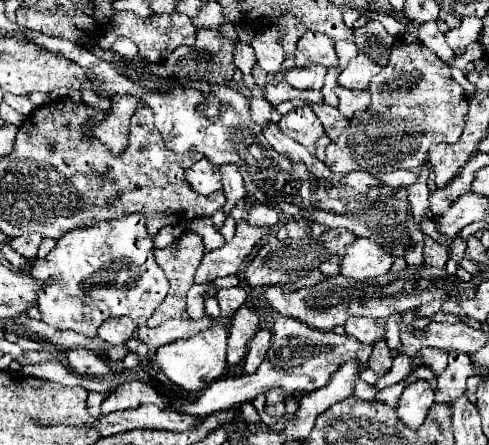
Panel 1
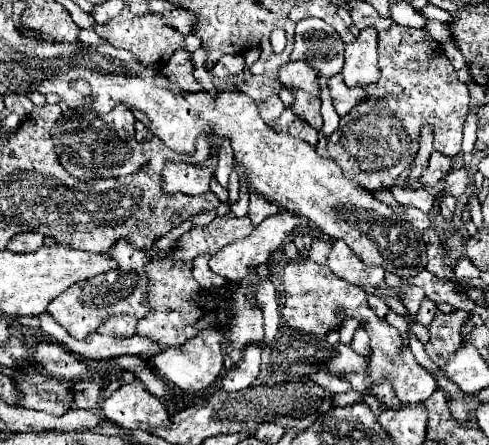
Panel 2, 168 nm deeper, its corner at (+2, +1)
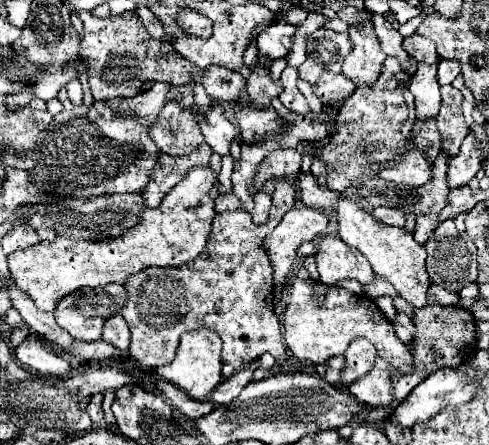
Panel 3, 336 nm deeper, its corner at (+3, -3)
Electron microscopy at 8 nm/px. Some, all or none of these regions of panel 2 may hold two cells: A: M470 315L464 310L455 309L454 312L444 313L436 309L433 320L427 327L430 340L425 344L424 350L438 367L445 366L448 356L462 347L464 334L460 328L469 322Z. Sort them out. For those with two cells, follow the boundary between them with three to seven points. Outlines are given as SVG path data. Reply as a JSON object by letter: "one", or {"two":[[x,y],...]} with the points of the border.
{"A":"one"}

